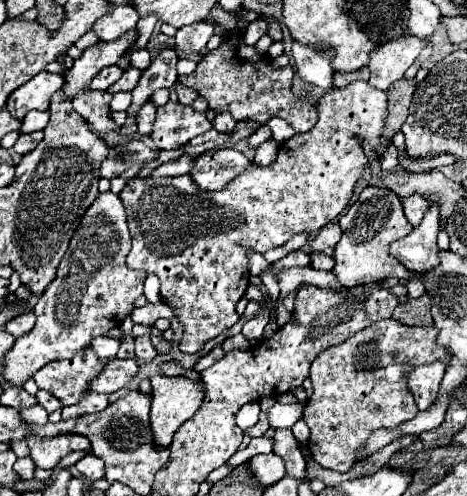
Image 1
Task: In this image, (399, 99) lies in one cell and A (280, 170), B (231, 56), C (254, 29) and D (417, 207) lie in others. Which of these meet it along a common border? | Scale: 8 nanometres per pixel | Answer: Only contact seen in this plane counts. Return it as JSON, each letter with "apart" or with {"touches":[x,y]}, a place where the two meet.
{"A":{"touches":[385,116]},"B":"apart","C":"apart","D":"apart"}

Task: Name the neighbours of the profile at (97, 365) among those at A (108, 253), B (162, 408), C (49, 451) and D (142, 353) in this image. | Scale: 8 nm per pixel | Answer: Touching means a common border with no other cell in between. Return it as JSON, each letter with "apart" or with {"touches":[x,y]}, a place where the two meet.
{"A":{"touches":[60,359]},"B":"apart","C":"apart","D":"apart"}

